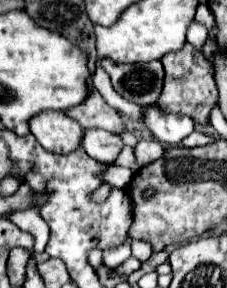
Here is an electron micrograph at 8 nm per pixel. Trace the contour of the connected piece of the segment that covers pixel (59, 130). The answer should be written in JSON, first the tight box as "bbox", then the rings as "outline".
{"bbox":[29,110,83,154],"outline":[[[43,110],[29,120],[31,134],[39,144],[57,154],[69,154],[81,146],[83,128],[61,110]]]}

